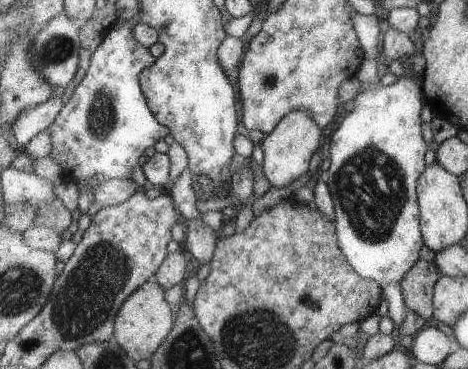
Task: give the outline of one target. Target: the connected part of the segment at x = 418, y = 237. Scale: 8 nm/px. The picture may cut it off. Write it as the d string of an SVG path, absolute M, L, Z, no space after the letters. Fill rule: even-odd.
M401 58L398 61L407 73L398 76L399 80L395 84L385 86L381 79L377 84L360 83L352 111L344 117L339 130L330 140L331 165L325 177L335 203L334 222L341 250L363 278L375 279L382 286L382 298L389 302L388 314L395 324L394 327L400 331L409 312L403 294L403 278L417 264L419 252L426 245L421 228L418 186L419 178L427 168L425 154L432 145L423 140L421 122L425 96L421 80L407 62L403 62Z

